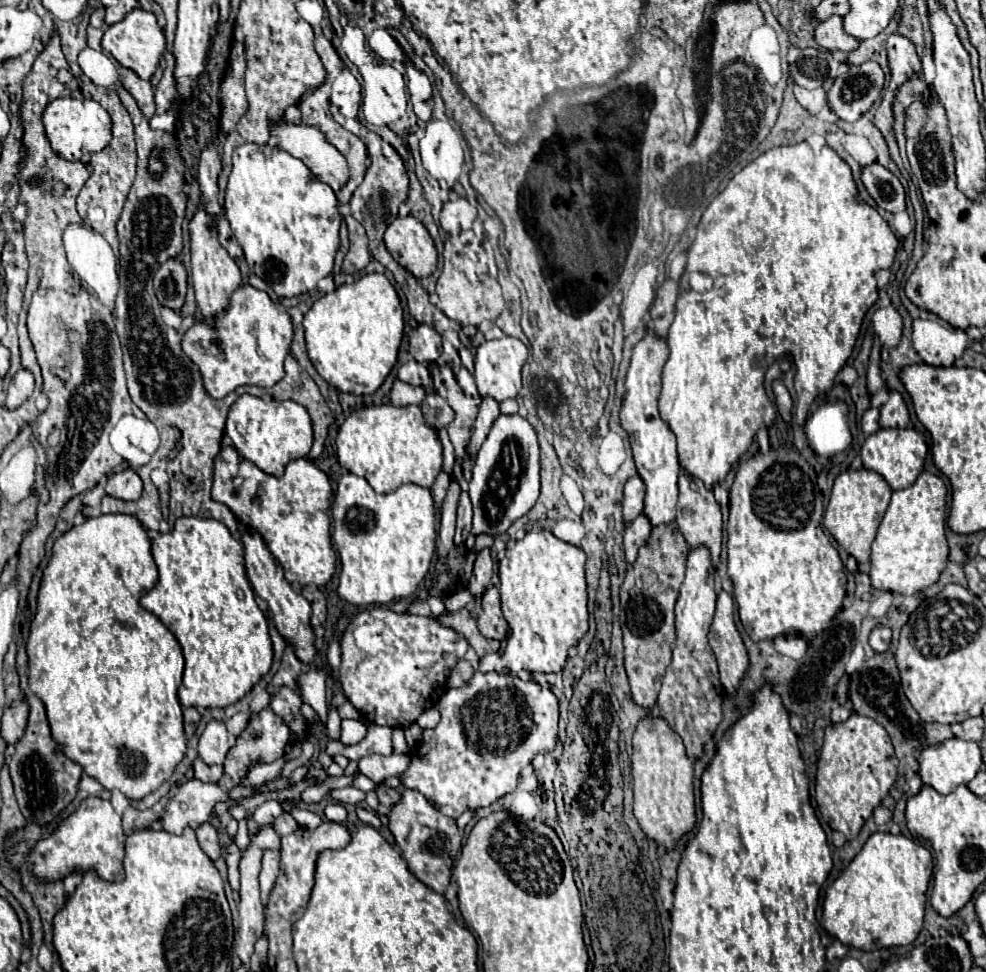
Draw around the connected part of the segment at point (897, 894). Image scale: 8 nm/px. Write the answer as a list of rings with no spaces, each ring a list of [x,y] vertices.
[[[872,833],[862,851],[826,889],[822,901],[822,927],[840,943],[862,951],[910,945],[922,929],[932,869],[932,855],[926,847],[904,835]]]

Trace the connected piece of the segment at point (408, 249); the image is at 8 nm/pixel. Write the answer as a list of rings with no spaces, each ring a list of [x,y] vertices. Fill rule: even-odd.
[[[396,217],[384,233],[388,253],[416,279],[428,277],[438,263],[438,251],[428,229],[416,217]]]

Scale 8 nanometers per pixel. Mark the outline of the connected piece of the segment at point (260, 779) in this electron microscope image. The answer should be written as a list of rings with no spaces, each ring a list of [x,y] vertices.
[[[278,759],[270,765],[256,765],[250,769],[250,773],[242,781],[242,785],[264,785],[264,783],[276,781],[280,777],[284,765],[286,765],[286,759]]]

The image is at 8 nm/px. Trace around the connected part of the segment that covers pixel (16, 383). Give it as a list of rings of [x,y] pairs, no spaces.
[[[20,367],[16,375],[12,377],[8,385],[8,397],[6,397],[6,409],[20,407],[34,391],[34,375],[26,367]]]

